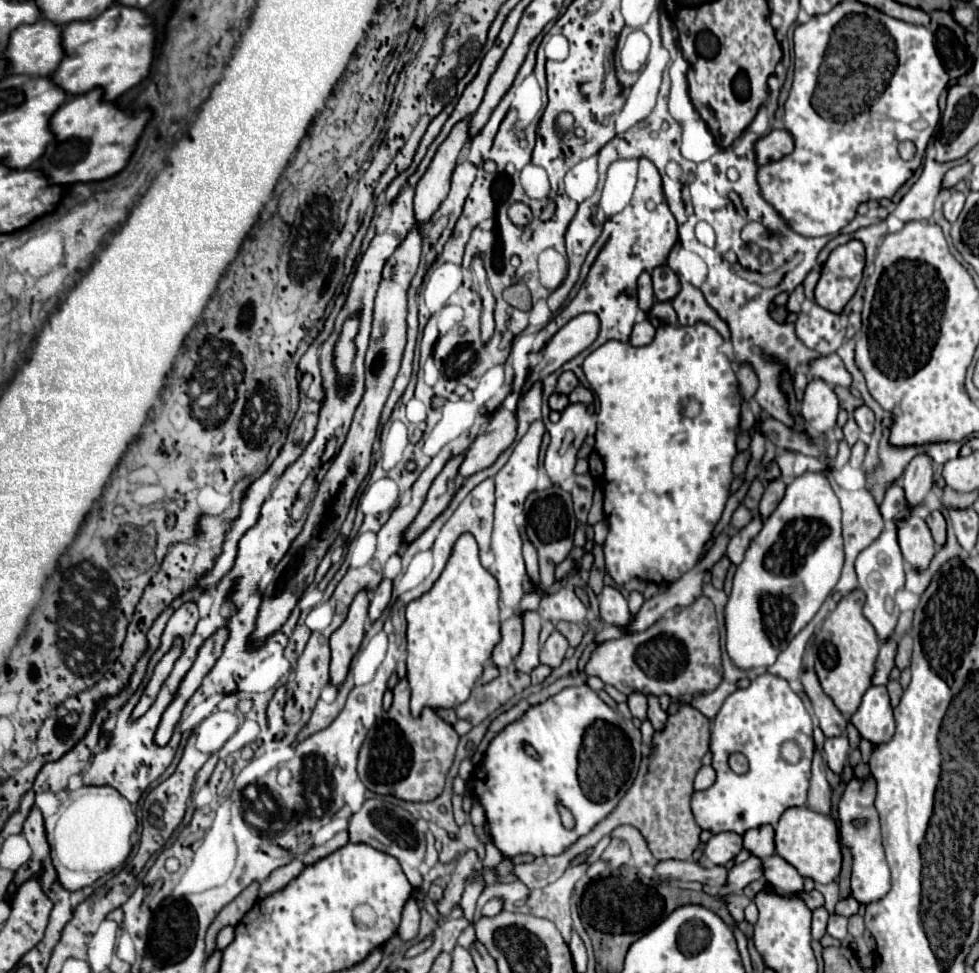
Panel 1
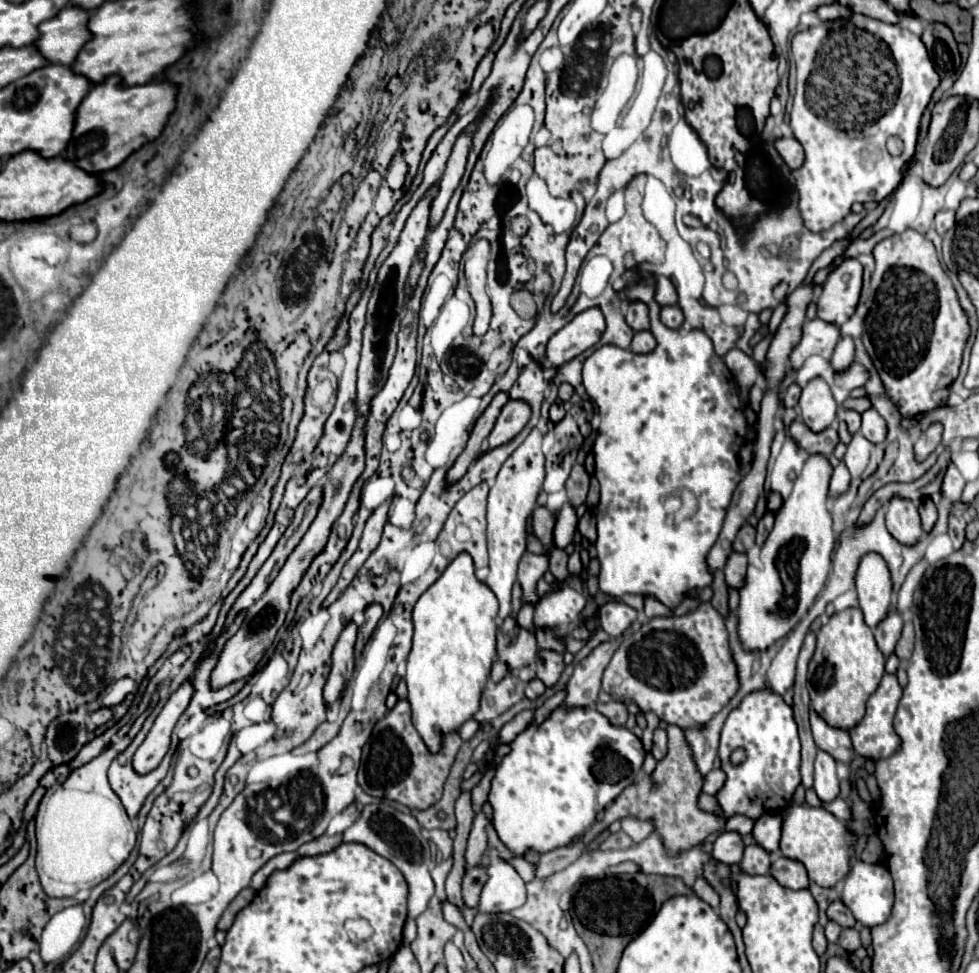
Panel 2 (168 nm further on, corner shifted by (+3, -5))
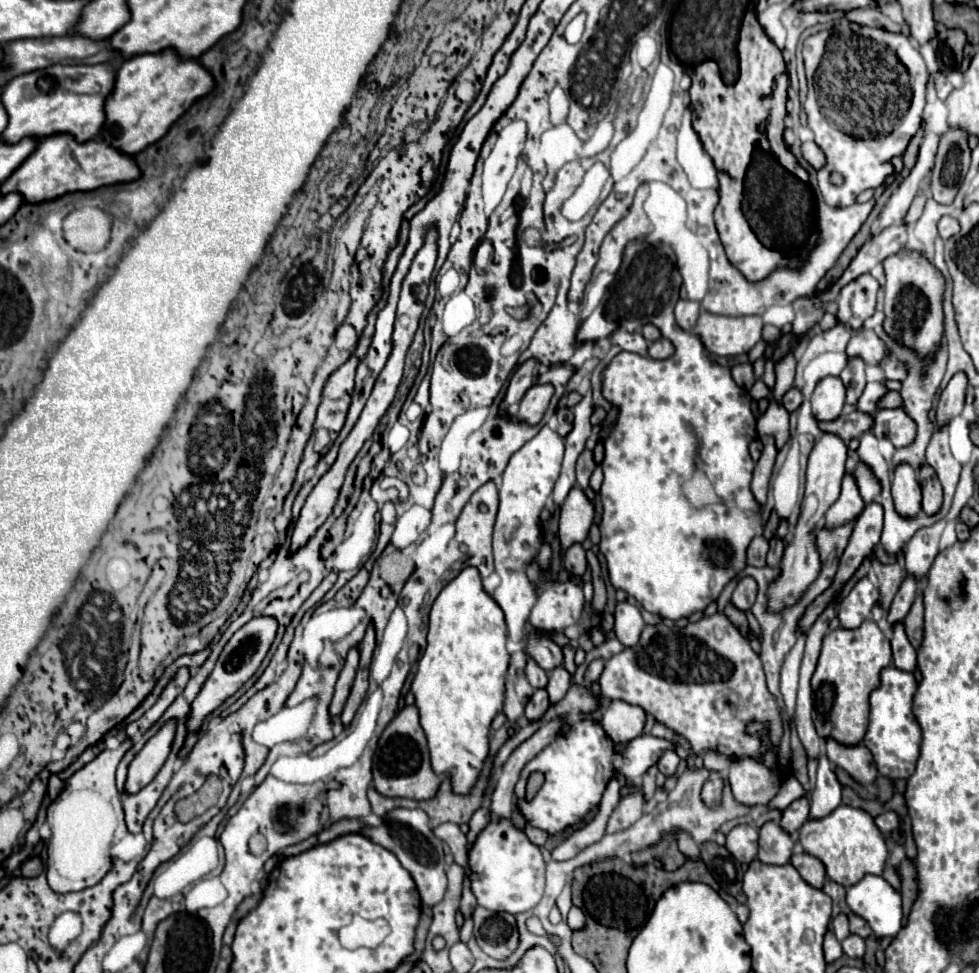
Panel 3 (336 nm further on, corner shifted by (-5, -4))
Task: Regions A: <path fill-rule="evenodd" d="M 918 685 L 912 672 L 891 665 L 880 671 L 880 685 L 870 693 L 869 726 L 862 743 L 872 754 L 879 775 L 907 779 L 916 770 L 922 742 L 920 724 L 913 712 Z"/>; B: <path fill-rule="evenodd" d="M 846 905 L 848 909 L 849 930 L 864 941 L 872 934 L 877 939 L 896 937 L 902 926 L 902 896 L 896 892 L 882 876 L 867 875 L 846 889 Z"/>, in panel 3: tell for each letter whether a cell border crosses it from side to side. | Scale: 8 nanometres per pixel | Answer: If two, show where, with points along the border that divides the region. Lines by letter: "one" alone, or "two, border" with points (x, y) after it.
A: one
B: two, border (848, 913), (859, 915), (873, 933)

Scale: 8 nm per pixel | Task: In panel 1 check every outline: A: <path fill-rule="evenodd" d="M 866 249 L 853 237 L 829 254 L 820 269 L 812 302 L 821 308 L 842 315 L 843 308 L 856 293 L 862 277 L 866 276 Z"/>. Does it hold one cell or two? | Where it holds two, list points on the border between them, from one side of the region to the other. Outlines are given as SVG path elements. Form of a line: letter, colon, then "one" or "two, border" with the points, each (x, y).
A: one

